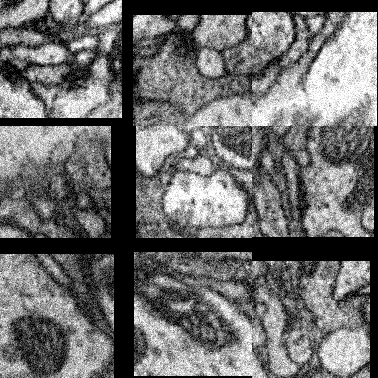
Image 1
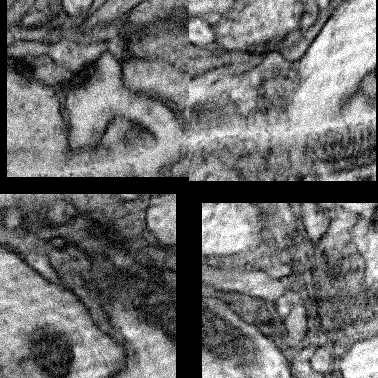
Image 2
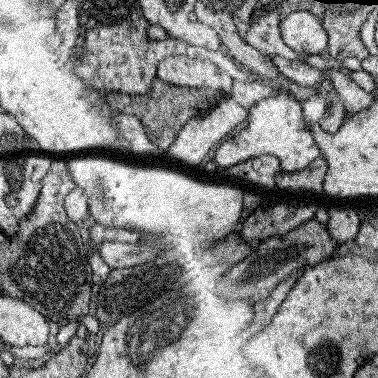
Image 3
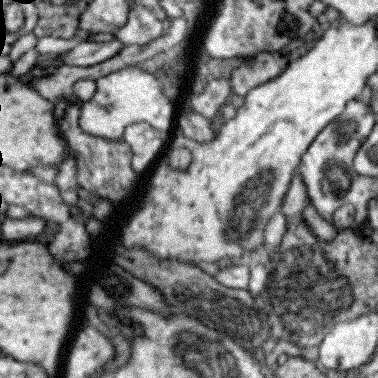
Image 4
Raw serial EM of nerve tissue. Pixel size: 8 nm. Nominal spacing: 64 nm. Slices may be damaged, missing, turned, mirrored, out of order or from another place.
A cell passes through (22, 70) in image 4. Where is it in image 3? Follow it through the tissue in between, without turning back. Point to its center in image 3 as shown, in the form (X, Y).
(365, 81)

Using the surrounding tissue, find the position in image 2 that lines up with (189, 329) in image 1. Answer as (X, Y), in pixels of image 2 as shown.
(169, 332)

